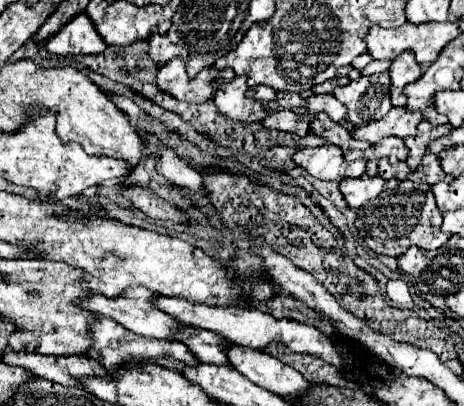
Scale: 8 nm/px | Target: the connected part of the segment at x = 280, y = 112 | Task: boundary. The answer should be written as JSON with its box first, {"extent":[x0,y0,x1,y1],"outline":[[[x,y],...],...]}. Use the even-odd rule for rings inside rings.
{"extent":[264,108,300,132],"outline":[[[278,108],[274,112],[270,112],[266,118],[264,118],[264,126],[266,128],[274,128],[274,130],[284,130],[284,132],[294,132],[296,126],[298,126],[298,120],[300,116],[288,108]]]}

